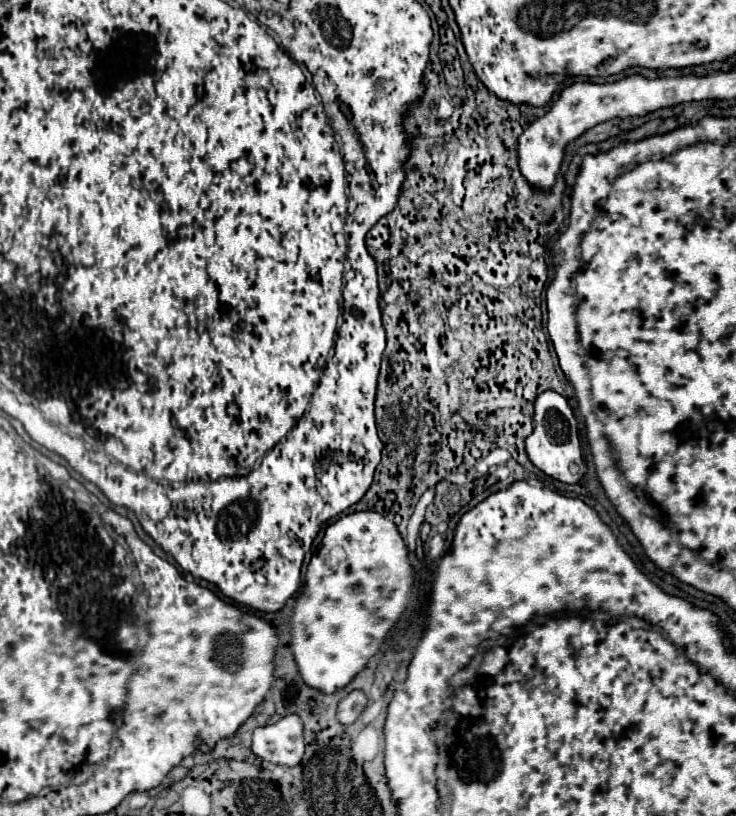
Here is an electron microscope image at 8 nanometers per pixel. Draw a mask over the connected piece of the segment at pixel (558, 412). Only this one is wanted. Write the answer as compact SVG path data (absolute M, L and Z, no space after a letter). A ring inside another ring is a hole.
M546 390L536 398L536 402L534 402L534 432L526 438L526 454L538 470L542 470L546 476L552 476L560 482L572 484L572 482L578 482L580 476L584 474L578 422L572 414L572 408L568 406L568 400L564 396L560 396L558 392ZM572 464L576 464L580 468L578 474L572 474L572 470L570 470Z

